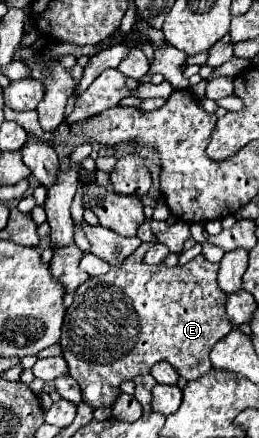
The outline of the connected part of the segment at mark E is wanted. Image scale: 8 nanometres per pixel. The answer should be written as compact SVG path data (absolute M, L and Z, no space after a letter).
M155 234L151 242L143 242L131 256L123 260L121 266L111 266L105 276L87 278L81 288L75 290L73 304L65 312L61 348L63 358L69 366L69 374L77 380L83 402L93 408L111 408L121 396L121 382L133 380L133 376L149 374L151 368L165 360L169 362L185 380L197 380L211 370L211 348L217 340L231 332L231 322L225 314L227 296L217 284L217 264L209 262L203 254L193 258L183 266L169 268L165 264L149 266L143 262L149 246L157 242Z

